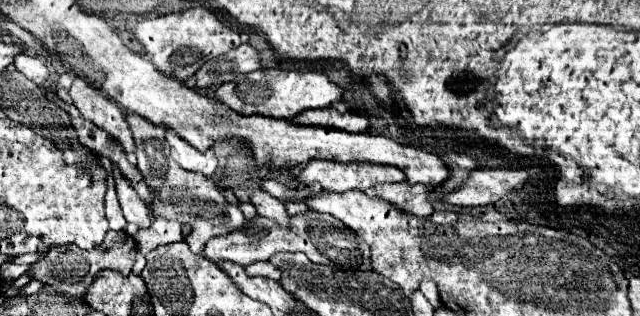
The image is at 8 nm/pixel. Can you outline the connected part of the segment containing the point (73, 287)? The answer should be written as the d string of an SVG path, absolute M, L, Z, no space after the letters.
M109 231L105 241L91 251L83 251L75 245L63 245L63 247L47 251L45 259L41 259L39 263L35 263L31 267L31 273L33 273L33 279L41 281L47 287L53 287L61 293L83 299L87 287L93 283L93 279L99 271L113 269L113 271L119 271L121 275L129 275L131 267L135 263L135 253L137 253L135 251L135 241L133 241L131 235L127 235L123 231Z

